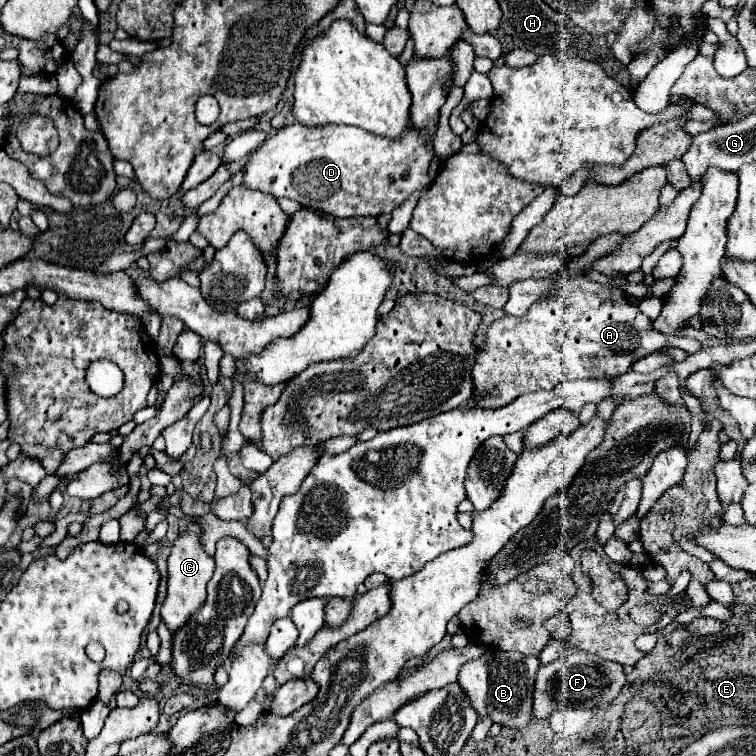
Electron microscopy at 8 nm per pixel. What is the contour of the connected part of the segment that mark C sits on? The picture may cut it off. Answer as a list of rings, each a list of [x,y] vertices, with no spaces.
[[[189,523],[175,539],[175,543],[171,547],[171,555],[167,557],[169,577],[167,577],[167,597],[161,605],[161,617],[169,625],[171,633],[175,633],[183,623],[187,623],[191,613],[195,613],[203,605],[205,585],[215,571],[213,557],[207,555],[201,545],[201,533],[203,533],[203,529],[197,523]]]

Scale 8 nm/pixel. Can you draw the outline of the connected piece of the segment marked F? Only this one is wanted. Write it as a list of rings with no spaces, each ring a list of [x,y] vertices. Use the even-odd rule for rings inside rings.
[[[569,651],[557,657],[549,665],[541,665],[537,671],[535,691],[533,691],[533,715],[537,719],[545,719],[549,713],[561,707],[585,707],[593,709],[601,703],[611,703],[625,683],[623,665],[605,661],[599,655],[585,653],[585,651]],[[559,665],[559,667],[557,667]]]

